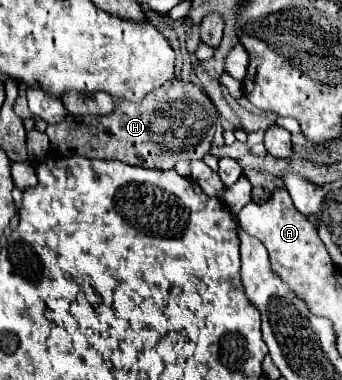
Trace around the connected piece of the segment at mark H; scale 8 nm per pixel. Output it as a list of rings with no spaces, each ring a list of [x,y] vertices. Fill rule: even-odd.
[[[174,77],[166,81],[162,87],[148,93],[148,97],[144,97],[140,103],[132,103],[126,99],[114,99],[114,103],[116,107],[108,115],[100,115],[100,117],[88,115],[82,117],[82,121],[74,121],[74,117],[80,115],[70,115],[56,125],[48,125],[46,135],[50,137],[50,145],[64,157],[82,155],[88,159],[118,159],[122,163],[138,165],[144,169],[172,169],[180,159],[182,161],[202,159],[212,145],[214,129],[218,123],[218,111],[210,101],[210,97],[190,81],[182,81],[180,77]]]

